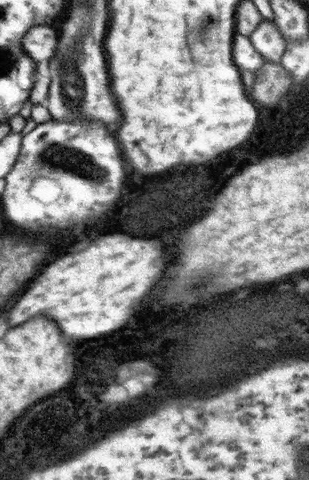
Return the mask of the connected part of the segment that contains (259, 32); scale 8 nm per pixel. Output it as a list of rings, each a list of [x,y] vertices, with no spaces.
[[[262,19],[260,25],[249,35],[249,39],[265,61],[281,63],[287,41],[279,33],[274,21]]]

